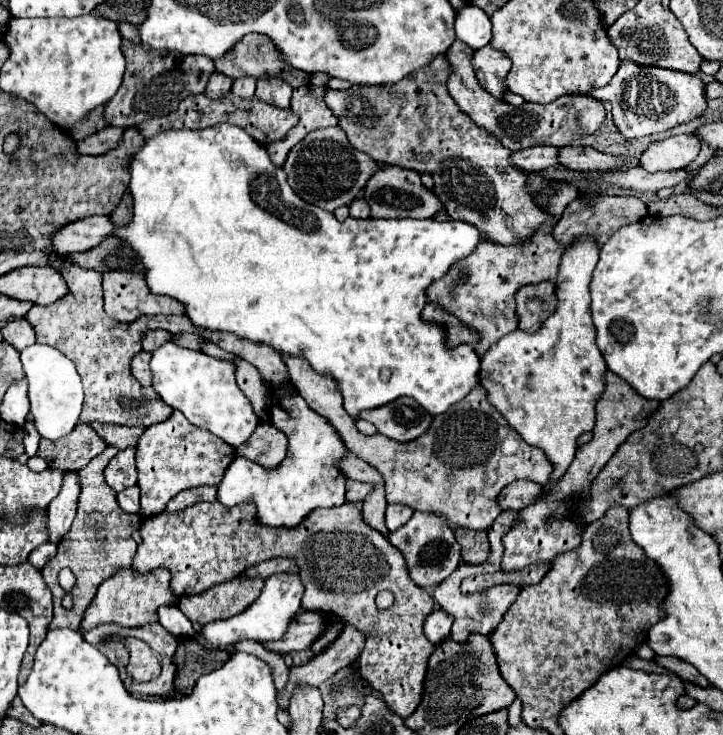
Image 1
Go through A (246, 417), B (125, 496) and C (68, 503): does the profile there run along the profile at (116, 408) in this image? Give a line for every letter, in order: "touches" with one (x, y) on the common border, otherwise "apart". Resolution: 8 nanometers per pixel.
A: touches (161, 397)
B: apart
C: apart

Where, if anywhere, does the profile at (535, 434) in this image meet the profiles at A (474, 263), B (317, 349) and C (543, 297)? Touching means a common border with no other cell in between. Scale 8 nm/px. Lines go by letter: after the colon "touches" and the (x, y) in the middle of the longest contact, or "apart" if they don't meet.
A: touches (498, 340)
B: touches (478, 370)
C: touches (546, 318)

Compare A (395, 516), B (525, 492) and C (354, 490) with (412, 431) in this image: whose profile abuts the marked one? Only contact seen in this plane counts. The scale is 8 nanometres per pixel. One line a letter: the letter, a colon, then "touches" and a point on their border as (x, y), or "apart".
A: apart
B: apart
C: apart

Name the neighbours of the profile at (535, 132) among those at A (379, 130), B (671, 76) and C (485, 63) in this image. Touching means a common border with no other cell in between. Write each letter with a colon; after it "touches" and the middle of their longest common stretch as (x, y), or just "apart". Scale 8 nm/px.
A: touches (468, 114)
B: touches (595, 97)
C: touches (479, 82)

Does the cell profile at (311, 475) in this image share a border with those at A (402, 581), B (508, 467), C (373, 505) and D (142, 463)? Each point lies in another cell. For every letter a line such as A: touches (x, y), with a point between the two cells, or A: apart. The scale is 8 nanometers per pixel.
A: touches (276, 525)
B: touches (320, 414)
C: apart
D: touches (226, 470)

